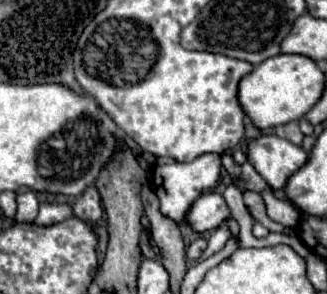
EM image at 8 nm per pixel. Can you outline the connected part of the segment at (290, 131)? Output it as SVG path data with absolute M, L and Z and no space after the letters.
M289 122L289 124L285 124L283 126L283 132L285 132L285 138L289 140L289 142L293 142L293 144L301 144L303 142L303 134L301 134L301 130L299 130L299 122Z

